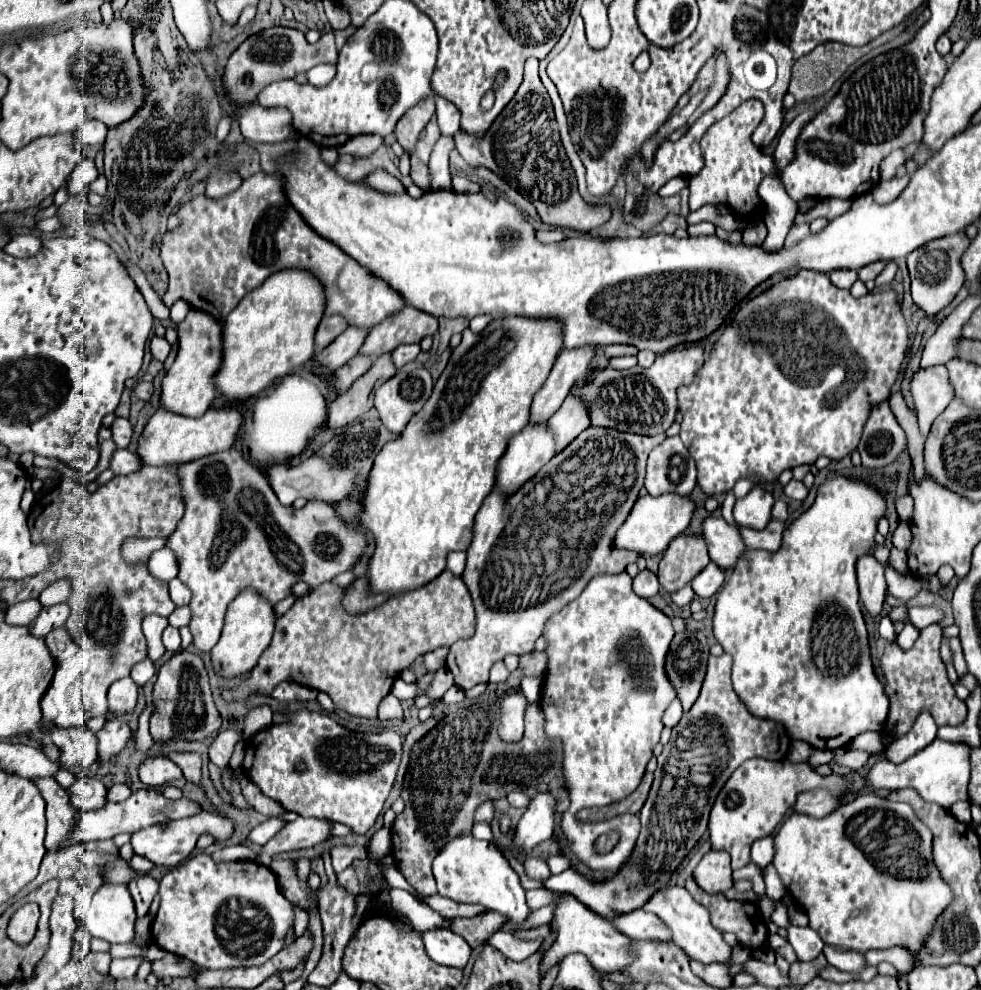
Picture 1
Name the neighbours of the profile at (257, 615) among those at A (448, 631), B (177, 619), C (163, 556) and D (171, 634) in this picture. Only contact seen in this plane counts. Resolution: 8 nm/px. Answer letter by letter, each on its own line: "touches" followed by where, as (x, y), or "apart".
A: touches (267, 645)
B: apart
C: apart
D: apart

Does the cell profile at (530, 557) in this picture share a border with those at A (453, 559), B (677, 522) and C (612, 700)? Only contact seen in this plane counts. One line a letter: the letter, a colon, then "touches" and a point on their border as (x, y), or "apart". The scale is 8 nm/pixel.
A: touches (465, 563)
B: touches (619, 527)
C: touches (579, 595)

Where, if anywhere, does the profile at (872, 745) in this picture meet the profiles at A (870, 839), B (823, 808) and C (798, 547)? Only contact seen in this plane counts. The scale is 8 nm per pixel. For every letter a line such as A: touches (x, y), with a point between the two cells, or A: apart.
A: apart
B: apart
C: touches (860, 733)

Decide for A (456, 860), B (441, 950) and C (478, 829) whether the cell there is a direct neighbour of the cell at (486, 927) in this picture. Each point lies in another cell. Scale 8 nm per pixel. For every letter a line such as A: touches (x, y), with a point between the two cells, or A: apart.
A: touches (499, 912)
B: touches (462, 937)
C: apart

